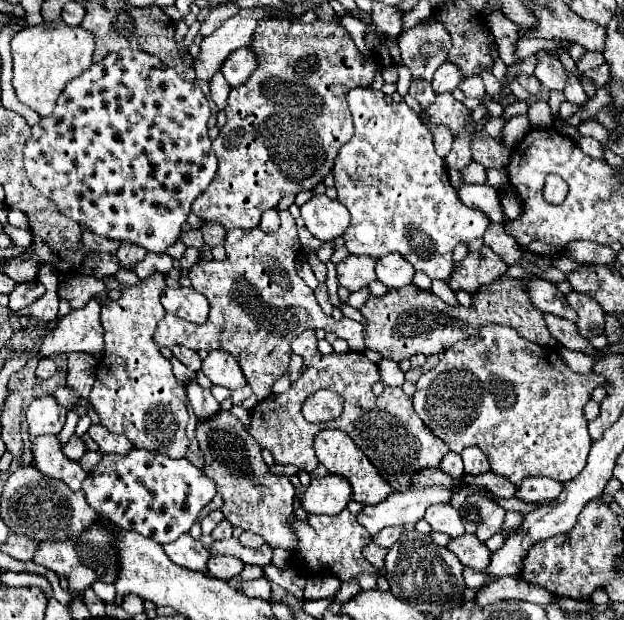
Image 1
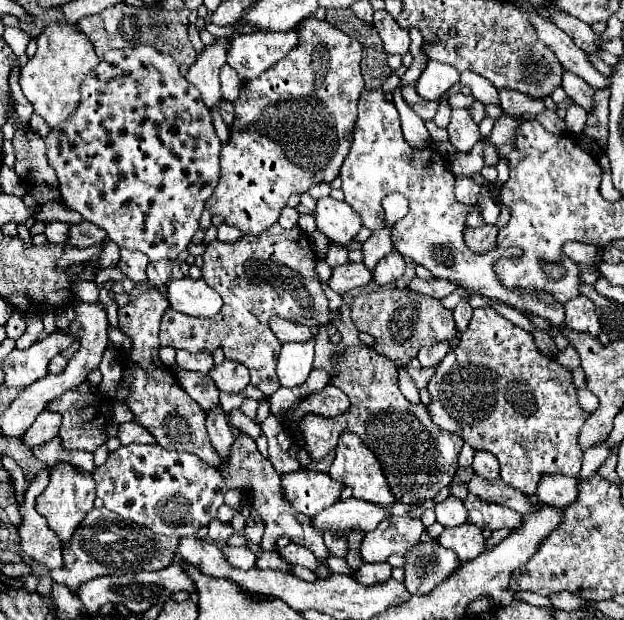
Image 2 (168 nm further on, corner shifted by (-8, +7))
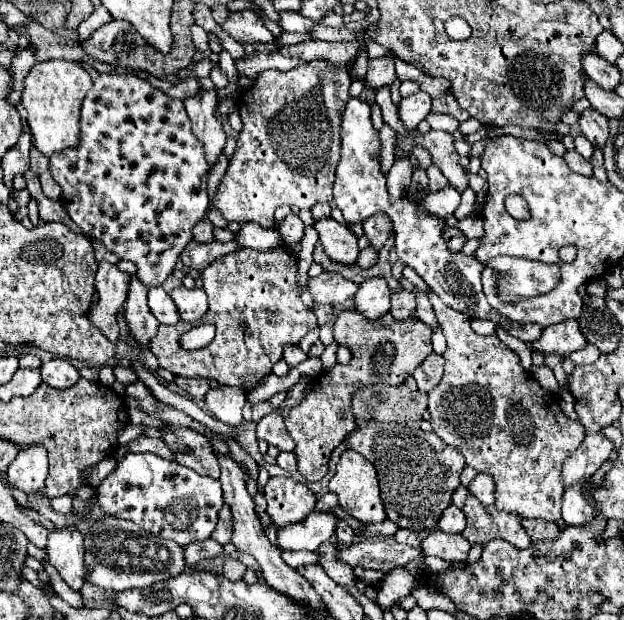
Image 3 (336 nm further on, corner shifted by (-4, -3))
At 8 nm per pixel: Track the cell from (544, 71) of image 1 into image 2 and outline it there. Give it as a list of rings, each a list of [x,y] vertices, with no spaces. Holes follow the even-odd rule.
[[[565,70],[563,76],[561,76],[561,86],[563,86],[563,90],[567,92],[567,96],[569,96],[573,102],[577,102],[579,106],[583,106],[585,110],[591,108],[595,90],[589,88],[589,84],[585,84],[585,80],[581,80],[577,74]]]

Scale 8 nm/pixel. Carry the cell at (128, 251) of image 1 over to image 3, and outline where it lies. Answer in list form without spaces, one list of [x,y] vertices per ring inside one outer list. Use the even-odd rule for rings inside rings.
[[[135,276],[131,280],[131,288],[125,304],[125,320],[133,340],[139,342],[143,348],[149,348],[153,334],[157,334],[159,322],[155,320],[155,316],[147,306],[147,286],[141,284]]]

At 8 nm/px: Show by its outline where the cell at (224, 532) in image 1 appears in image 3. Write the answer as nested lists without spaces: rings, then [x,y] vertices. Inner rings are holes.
[[[207,538],[201,542],[193,542],[189,546],[183,546],[183,550],[185,550],[185,566],[195,568],[201,560],[217,558],[223,552],[223,546],[213,538]]]

